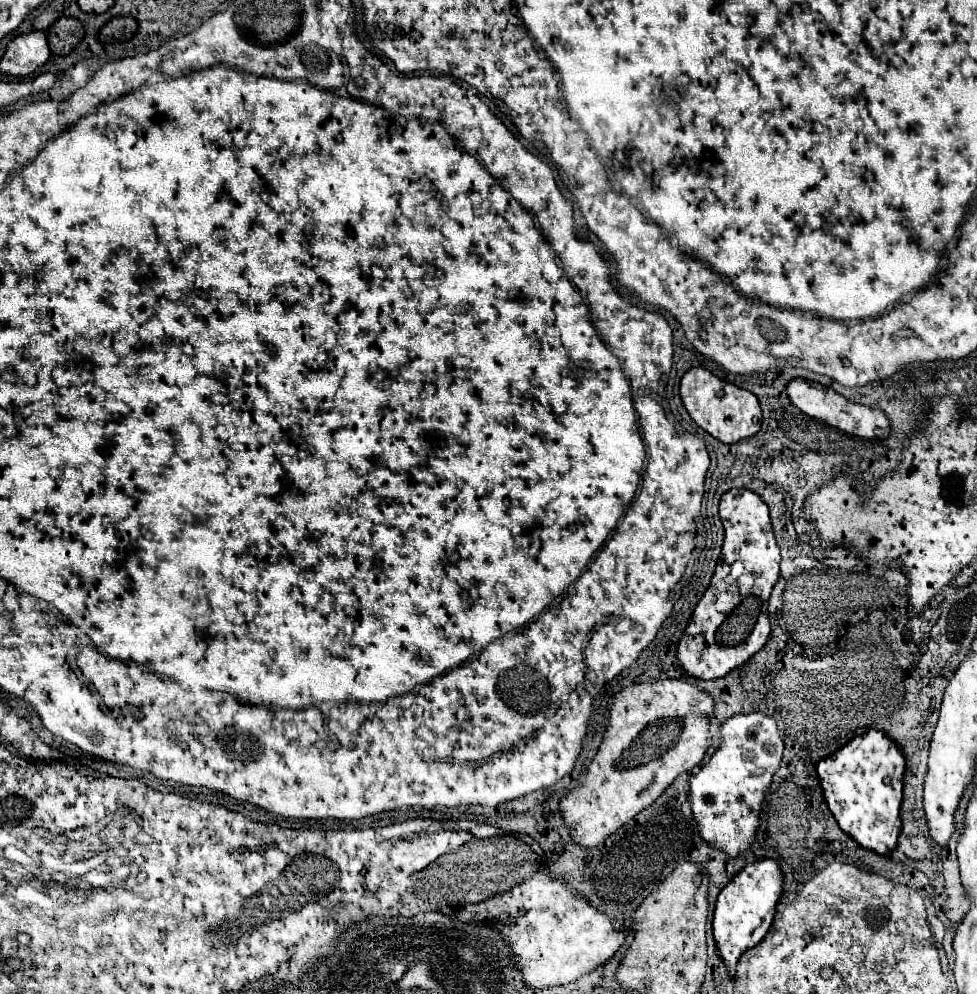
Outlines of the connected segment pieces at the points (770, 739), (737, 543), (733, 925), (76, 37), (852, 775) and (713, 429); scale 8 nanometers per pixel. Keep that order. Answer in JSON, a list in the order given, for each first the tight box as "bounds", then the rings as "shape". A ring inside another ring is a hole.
[{"bounds":[690,712,784,858],"shape":[[[760,712],[728,718],[722,728],[722,742],[712,758],[690,776],[690,808],[704,842],[722,850],[728,858],[746,856],[760,828],[764,794],[770,788],[774,772],[780,768],[784,742],[776,722]]]},{"bounds":[676,488,780,680],"shape":[[[732,488],[720,498],[720,518],[724,524],[724,544],[722,560],[718,560],[716,572],[710,580],[708,590],[692,612],[690,624],[686,626],[682,638],[676,646],[676,660],[680,668],[694,678],[712,680],[722,678],[736,666],[742,666],[756,654],[770,636],[770,620],[766,614],[766,604],[772,586],[780,574],[780,550],[776,546],[772,524],[768,516],[768,506],[764,500],[746,488]],[[740,560],[744,572],[732,582],[726,582],[730,574],[730,564]],[[724,594],[732,598],[726,604]]]},{"bounds":[712,858,782,978],"shape":[[[762,858],[758,862],[748,864],[736,878],[718,894],[712,932],[720,958],[724,960],[730,978],[736,974],[738,958],[756,946],[772,926],[772,918],[776,912],[776,904],[782,892],[782,872],[774,860]]]},{"bounds":[48,18,84,56],"shape":[[[58,18],[50,28],[48,28],[48,46],[52,54],[64,56],[72,52],[72,48],[84,38],[84,28],[80,20],[76,18]]]},{"bounds":[816,730,906,856],"shape":[[[878,730],[856,736],[842,750],[836,750],[816,764],[824,800],[842,832],[856,838],[862,848],[882,856],[892,854],[902,830],[900,804],[904,766],[906,760],[898,744],[886,734],[878,734]]]},{"bounds":[680,368,762,444],"shape":[[[690,368],[682,376],[680,396],[682,396],[682,402],[688,410],[688,414],[692,416],[692,420],[702,430],[706,430],[708,434],[712,434],[714,438],[718,438],[724,444],[734,444],[742,438],[750,438],[760,430],[762,410],[760,410],[758,398],[744,388],[738,388],[726,380],[720,380],[706,368]]]}]

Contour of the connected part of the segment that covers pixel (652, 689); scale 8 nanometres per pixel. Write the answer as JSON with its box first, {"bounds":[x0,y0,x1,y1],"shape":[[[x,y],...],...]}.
{"bounds":[560,680,714,848],"shape":[[[658,680],[632,684],[620,694],[608,700],[608,724],[602,734],[602,744],[588,764],[586,780],[570,790],[560,800],[560,812],[572,840],[582,848],[594,848],[612,836],[620,826],[632,820],[638,812],[648,808],[658,796],[676,780],[678,774],[690,772],[698,766],[706,754],[710,742],[708,726],[712,716],[714,700],[710,694],[698,690],[694,684],[684,680]]]}

